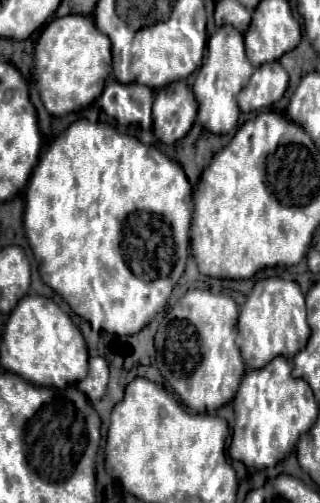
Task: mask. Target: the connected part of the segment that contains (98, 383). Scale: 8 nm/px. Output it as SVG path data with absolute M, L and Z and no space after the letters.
M92 357L90 359L90 371L78 383L78 389L82 389L82 393L86 393L86 397L94 403L94 401L104 397L108 377L110 377L110 369L108 369L106 359L104 357Z

